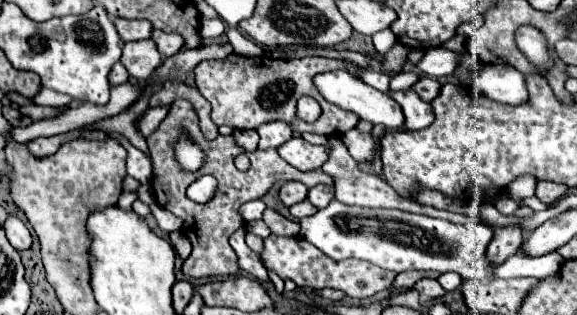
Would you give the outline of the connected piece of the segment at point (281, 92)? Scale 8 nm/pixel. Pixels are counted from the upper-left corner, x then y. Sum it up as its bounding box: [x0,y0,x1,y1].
[194,55,358,135]

